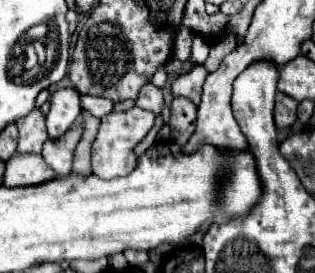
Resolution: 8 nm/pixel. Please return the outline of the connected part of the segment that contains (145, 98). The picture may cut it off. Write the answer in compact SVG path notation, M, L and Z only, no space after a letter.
M151 81L145 83L145 85L141 87L139 97L135 99L135 105L141 107L141 109L151 111L151 113L155 113L155 115L159 115L161 109L163 109L163 93L161 93L161 89L157 89Z

